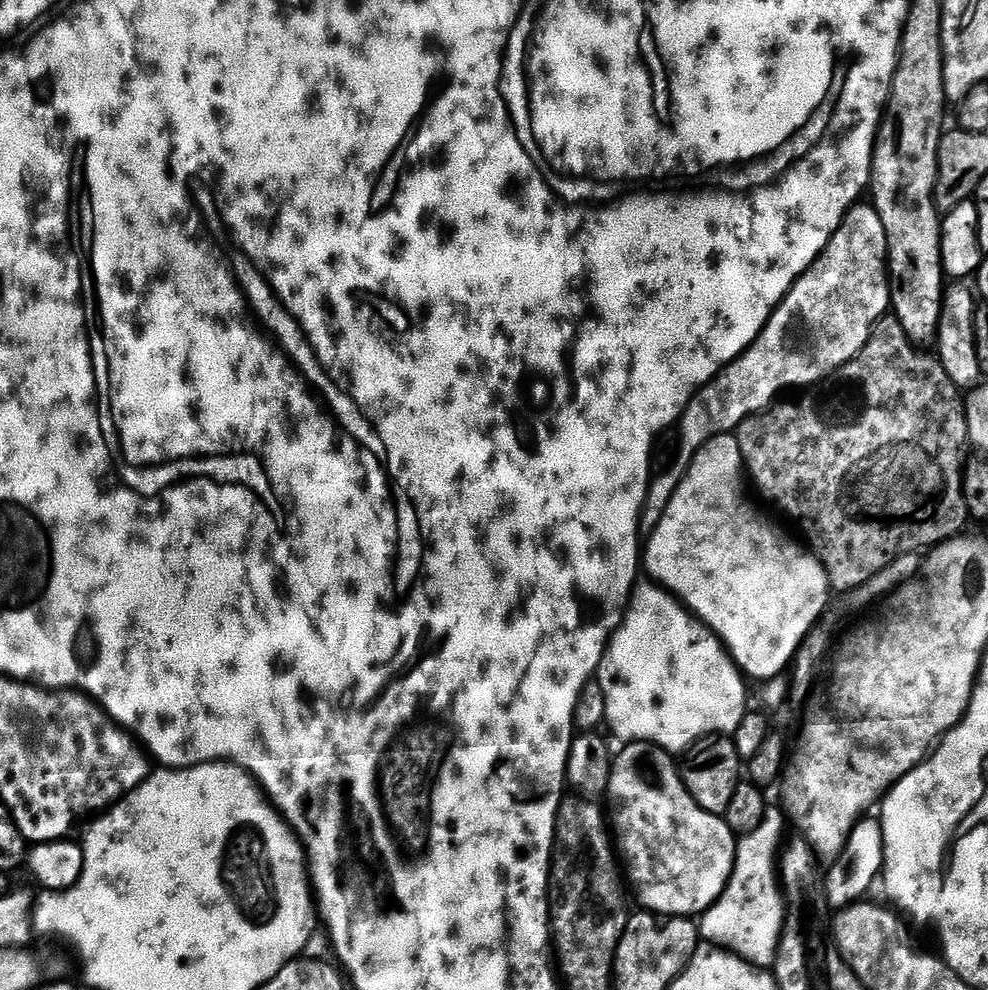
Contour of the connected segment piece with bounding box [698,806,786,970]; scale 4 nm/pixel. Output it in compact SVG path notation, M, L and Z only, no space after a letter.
M769 807L759 827L737 841L734 870L728 879L726 890L701 915L698 924L703 941L733 952L741 960L762 970L775 965L786 919L786 900L780 885L777 862L778 846L784 824L786 828L786 818L783 811L776 808Z

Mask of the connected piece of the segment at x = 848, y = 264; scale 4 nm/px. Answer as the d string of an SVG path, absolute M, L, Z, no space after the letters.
M860 202L844 215L844 221L830 238L824 253L797 278L792 289L784 295L784 300L773 310L771 318L758 334L756 341L733 364L729 364L715 380L704 385L688 403L688 408L678 421L680 449L677 452L675 449L667 465L669 468L657 480L655 477L649 483L644 507L640 510L641 533L651 534L656 529L670 498L674 498L674 490L680 485L680 479L690 466L692 456L707 440L712 440L715 436L735 433L744 419L754 412L762 412L769 407L779 397L776 395L783 388L792 388L795 384L817 383L816 385L819 385L836 369L849 364L862 350L862 346L866 346L872 327L889 311L891 303L892 285L888 275L886 226L882 226L882 218L878 218L875 208Z

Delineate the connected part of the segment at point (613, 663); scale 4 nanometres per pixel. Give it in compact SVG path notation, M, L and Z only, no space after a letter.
M655 582L647 583L637 583L633 588L624 619L616 625L600 660L598 679L602 694L606 694L604 719L606 728L620 742L657 744L669 754L683 754L698 740L713 734L735 733L750 708L748 688L720 637L668 589Z

